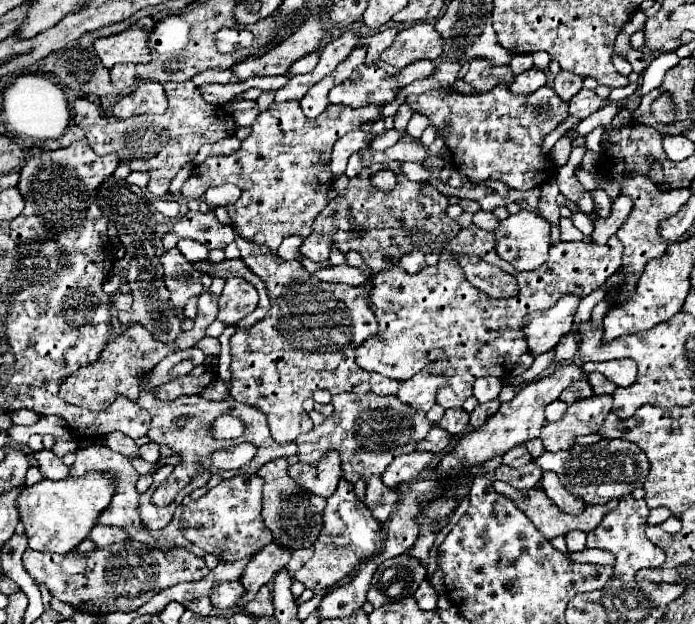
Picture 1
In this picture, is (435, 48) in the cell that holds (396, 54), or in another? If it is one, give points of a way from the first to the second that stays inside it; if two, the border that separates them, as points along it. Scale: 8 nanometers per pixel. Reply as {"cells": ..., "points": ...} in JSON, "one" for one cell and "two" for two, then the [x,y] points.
{"cells":"one","points":[[416,54]]}

